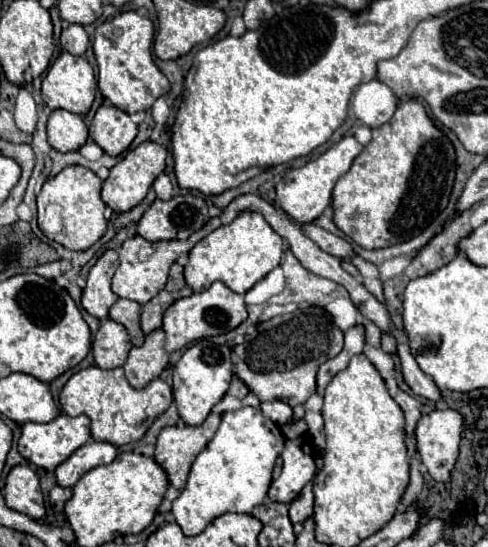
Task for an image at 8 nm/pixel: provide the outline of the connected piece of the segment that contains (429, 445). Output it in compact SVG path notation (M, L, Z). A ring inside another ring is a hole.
M433 410L417 422L417 452L437 482L447 482L461 442L463 418L457 410Z

